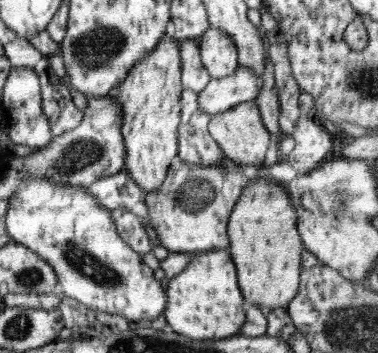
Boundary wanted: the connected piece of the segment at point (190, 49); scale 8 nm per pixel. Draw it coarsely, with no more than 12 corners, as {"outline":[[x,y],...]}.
{"outline":[[199,41],[182,48],[184,88],[199,93],[211,81],[201,65]]}

